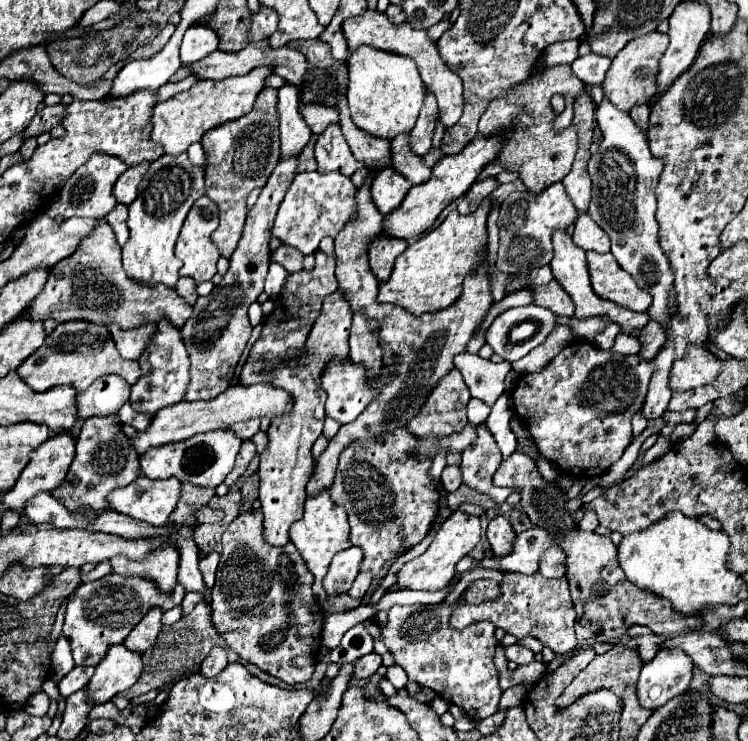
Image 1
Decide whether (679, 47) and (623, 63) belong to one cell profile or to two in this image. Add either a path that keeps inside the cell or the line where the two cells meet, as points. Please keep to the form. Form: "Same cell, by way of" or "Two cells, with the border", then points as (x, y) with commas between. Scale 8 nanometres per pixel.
Two cells, with the border (650, 104), (651, 99), (654, 98), (656, 93), (656, 76), (659, 61), (670, 43), (667, 34)

